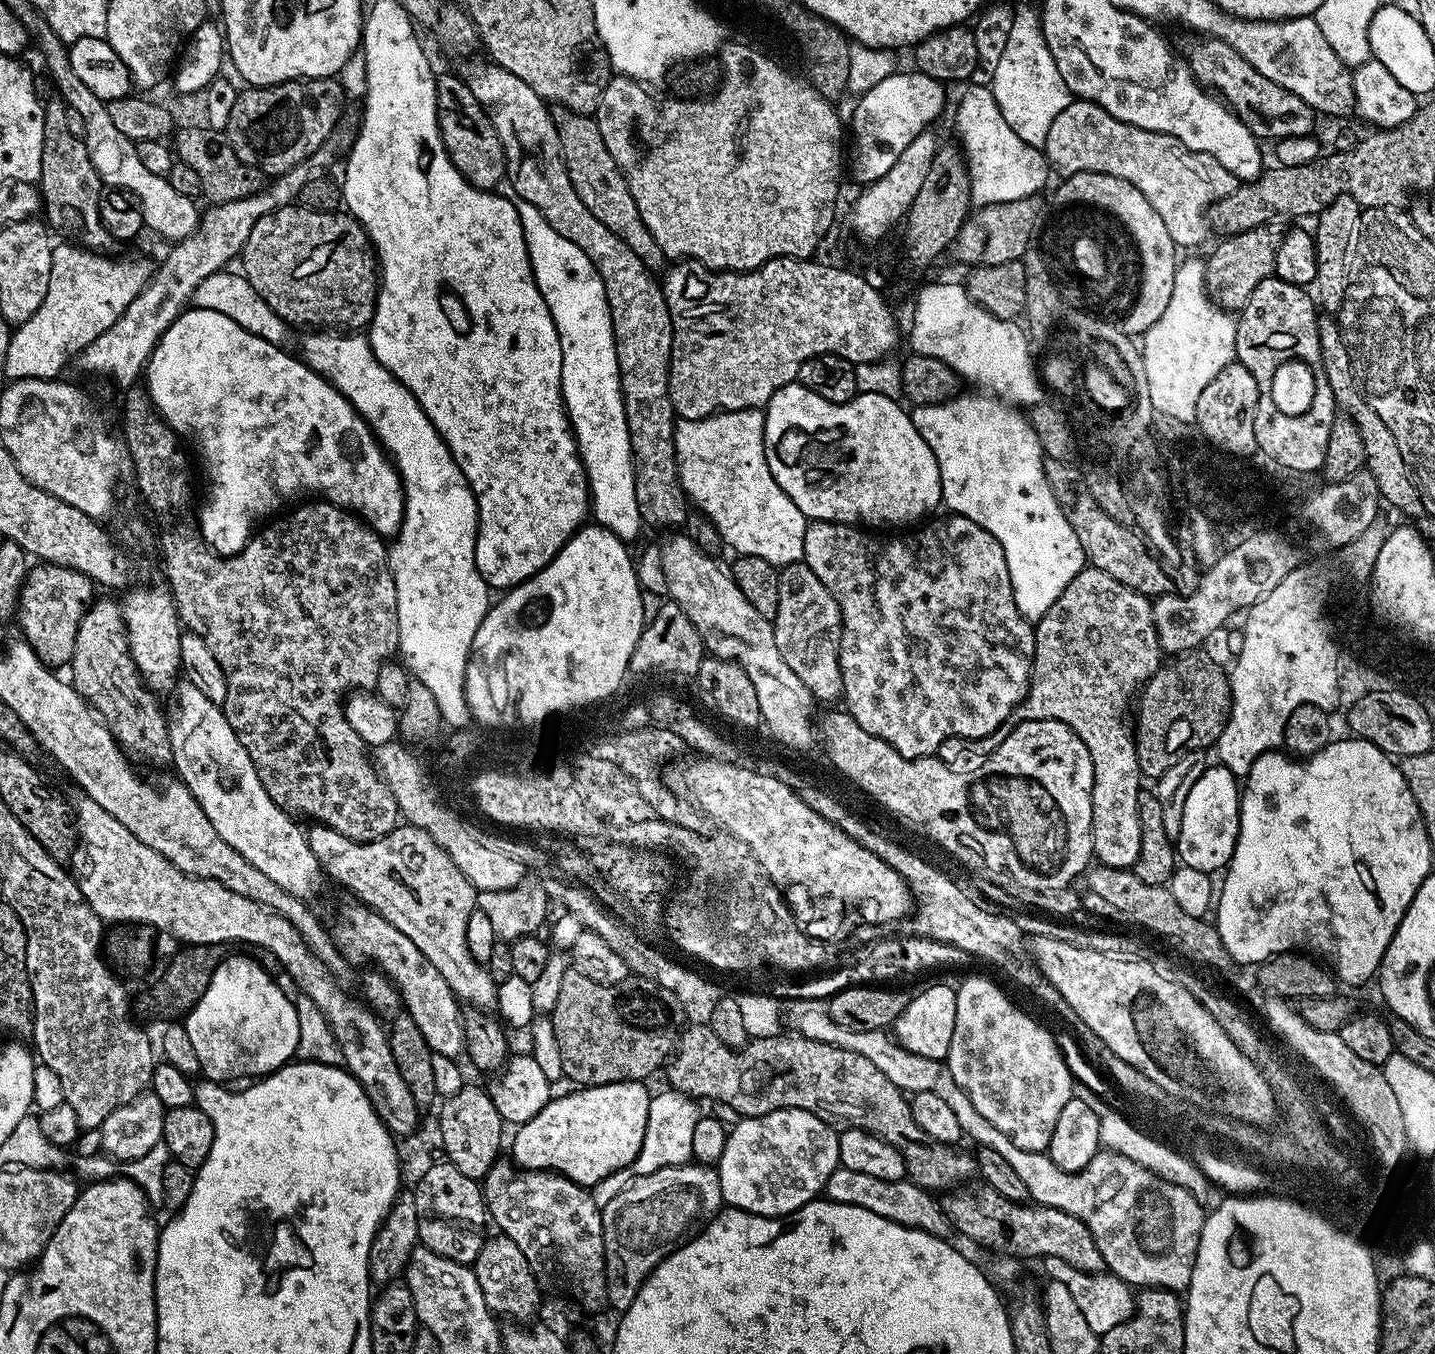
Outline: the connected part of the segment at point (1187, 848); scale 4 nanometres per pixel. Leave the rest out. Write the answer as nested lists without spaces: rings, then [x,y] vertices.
[[[1205,767],[1202,778],[1190,786],[1190,794],[1186,794],[1186,807],[1182,809],[1182,830],[1174,837],[1179,863],[1185,868],[1209,874],[1227,869],[1240,833],[1242,792],[1238,787],[1238,778],[1226,767],[1215,767]]]

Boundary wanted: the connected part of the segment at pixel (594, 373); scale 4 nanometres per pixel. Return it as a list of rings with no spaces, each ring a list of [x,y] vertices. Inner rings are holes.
[[[504,182],[499,185],[499,195],[512,201],[518,210],[518,218],[522,222],[522,230],[528,247],[528,257],[532,263],[532,273],[538,282],[538,290],[554,318],[554,326],[562,342],[562,398],[564,408],[568,412],[568,422],[576,437],[576,450],[580,454],[580,463],[588,479],[590,512],[595,523],[601,528],[610,530],[618,539],[633,542],[640,536],[642,521],[638,510],[638,498],[634,494],[634,466],[632,465],[632,447],[628,423],[624,413],[624,396],[620,392],[620,367],[616,357],[614,330],[610,318],[610,306],[606,302],[606,290],[598,270],[586,258],[586,254],[570,238],[562,238],[546,218],[530,202],[516,195],[514,186]]]

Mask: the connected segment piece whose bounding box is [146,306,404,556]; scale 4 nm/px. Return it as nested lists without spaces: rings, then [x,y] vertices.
[[[192,306],[181,313],[180,317],[162,334],[160,343],[157,344],[148,359],[146,391],[148,399],[152,402],[152,407],[176,431],[177,436],[183,438],[189,445],[192,443],[196,447],[196,452],[200,455],[201,462],[204,463],[205,474],[220,487],[213,490],[208,504],[204,504],[200,508],[198,531],[204,543],[219,555],[237,556],[252,539],[254,529],[257,527],[256,520],[263,521],[273,515],[271,512],[276,508],[276,492],[272,489],[272,484],[278,483],[279,480],[288,480],[288,484],[292,488],[305,488],[308,492],[321,492],[324,495],[321,497],[327,503],[336,504],[345,510],[351,509],[365,524],[372,525],[372,529],[381,538],[395,537],[404,517],[404,483],[400,481],[400,474],[396,471],[395,464],[392,463],[388,453],[380,447],[380,442],[372,433],[368,423],[356,413],[352,403],[331,382],[319,376],[314,369],[309,368],[303,359],[296,357],[295,360],[290,353],[283,351],[286,351],[283,347],[271,344],[264,338],[248,332],[242,326],[238,326],[238,322],[234,322],[234,318],[226,318],[226,314],[218,314],[218,310],[202,310]]]

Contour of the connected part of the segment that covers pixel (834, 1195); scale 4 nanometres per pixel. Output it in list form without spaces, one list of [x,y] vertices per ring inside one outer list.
[[[838,1167],[828,1178],[824,1194],[827,1199],[839,1204],[861,1206],[888,1221],[898,1222],[907,1228],[920,1229],[936,1237],[947,1239],[952,1232],[948,1217],[944,1215],[939,1203],[933,1201],[935,1200],[933,1195],[907,1178],[886,1180],[871,1177],[870,1174],[859,1173],[849,1168]]]

